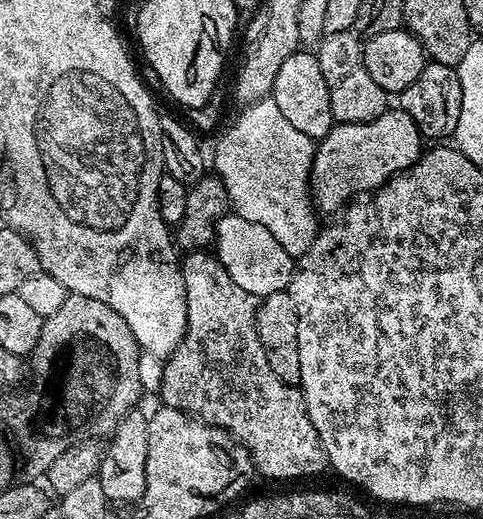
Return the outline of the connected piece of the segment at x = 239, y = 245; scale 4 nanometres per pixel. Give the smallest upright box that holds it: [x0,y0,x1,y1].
[214,212,294,300]

